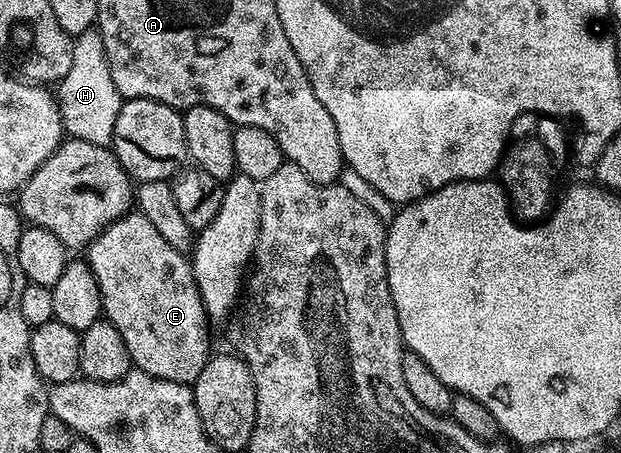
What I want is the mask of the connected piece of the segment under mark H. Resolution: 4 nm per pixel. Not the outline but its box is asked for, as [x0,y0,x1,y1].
[58,31,122,147]

